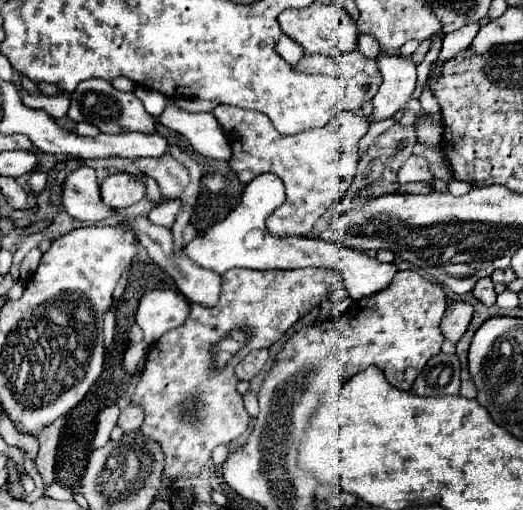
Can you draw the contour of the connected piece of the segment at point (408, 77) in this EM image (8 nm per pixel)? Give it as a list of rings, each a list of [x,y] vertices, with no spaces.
[[[395,57],[395,59],[397,61],[391,61],[391,65],[379,65],[383,83],[377,95],[373,97],[373,121],[389,119],[405,105],[409,105],[417,115],[421,113],[419,101],[411,99],[411,93],[417,85],[415,63],[409,57]]]

